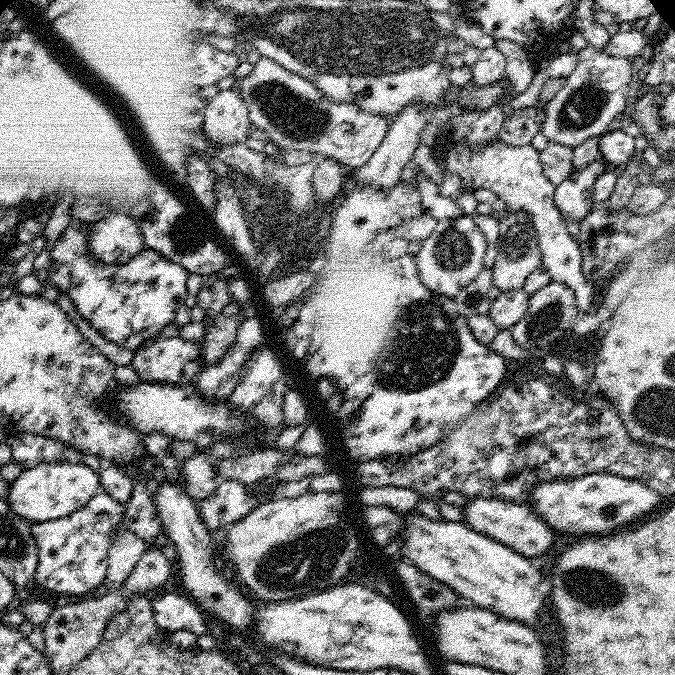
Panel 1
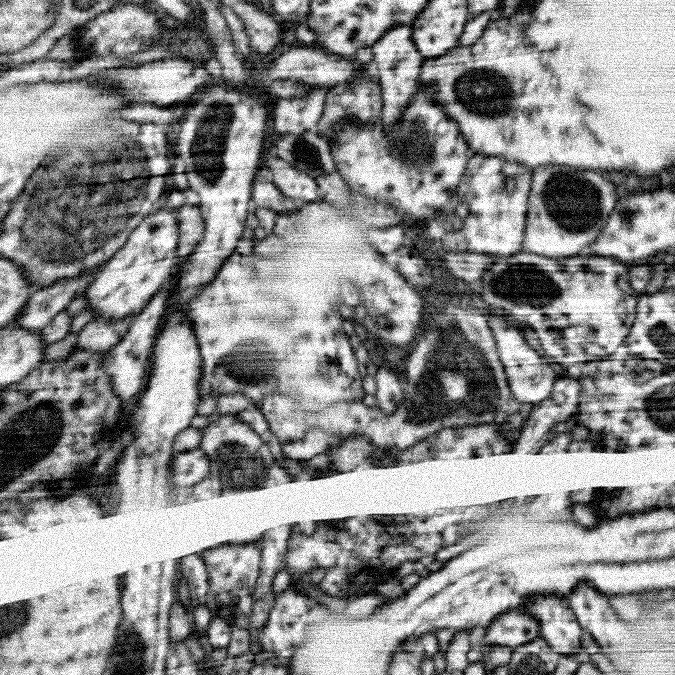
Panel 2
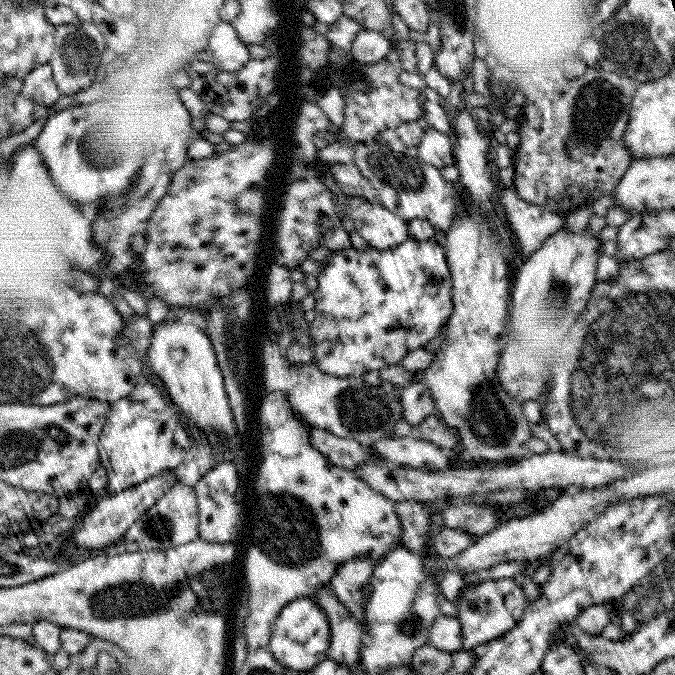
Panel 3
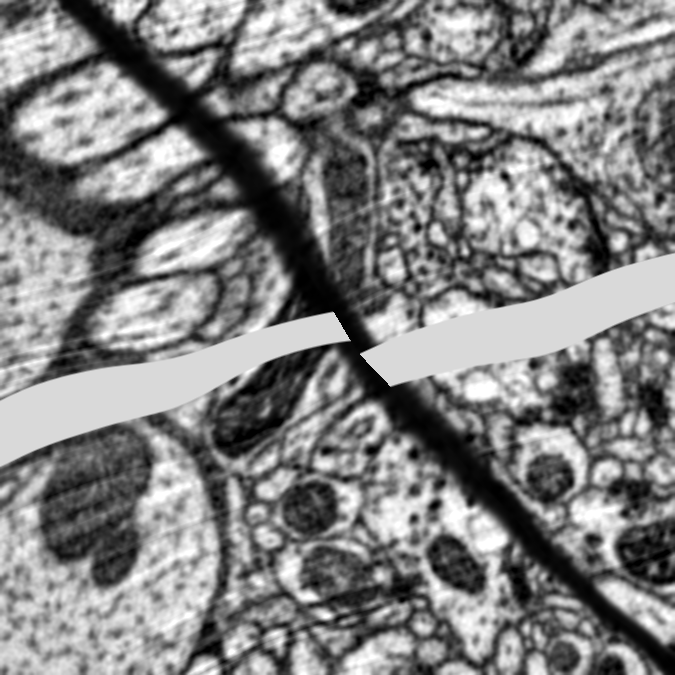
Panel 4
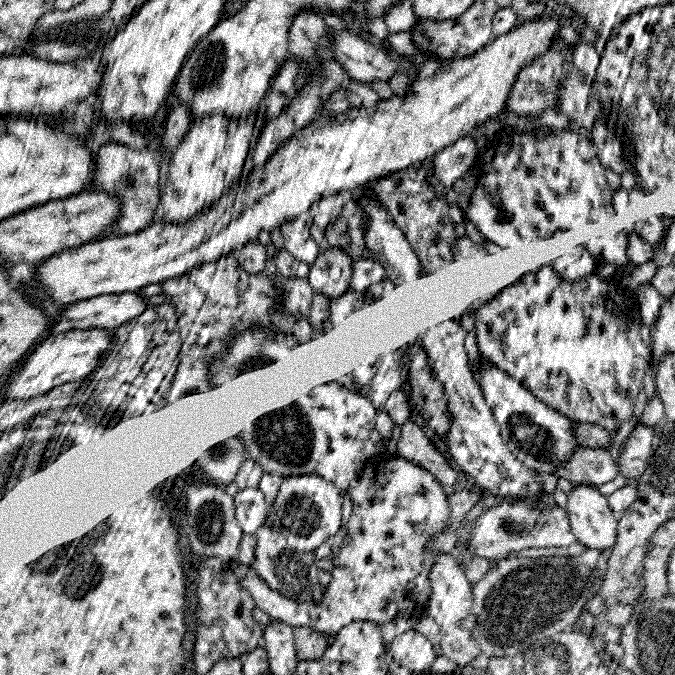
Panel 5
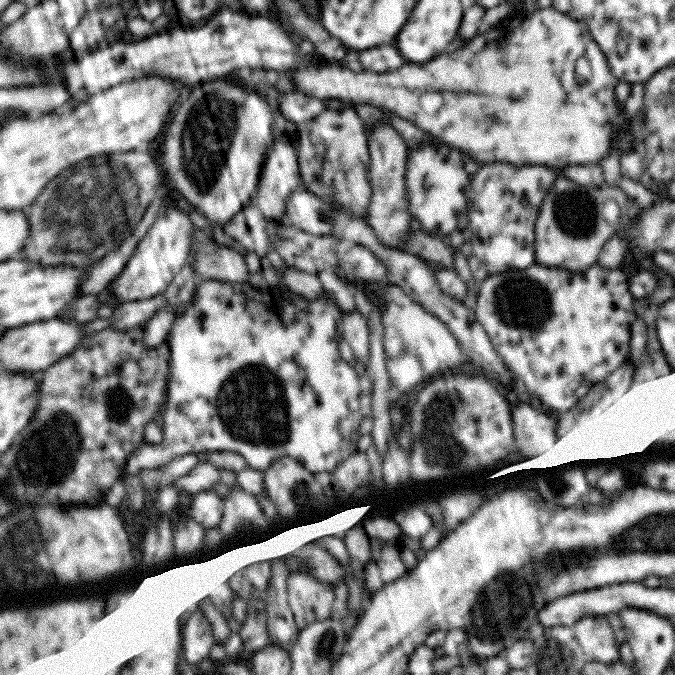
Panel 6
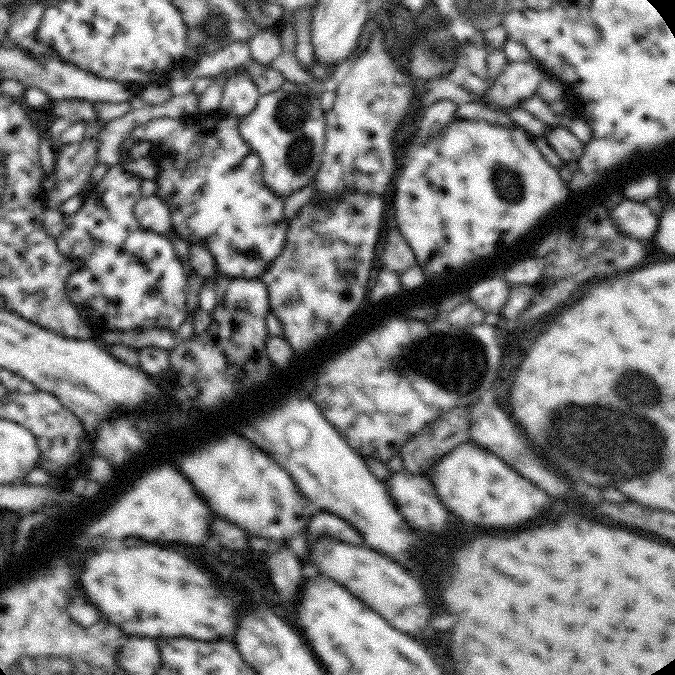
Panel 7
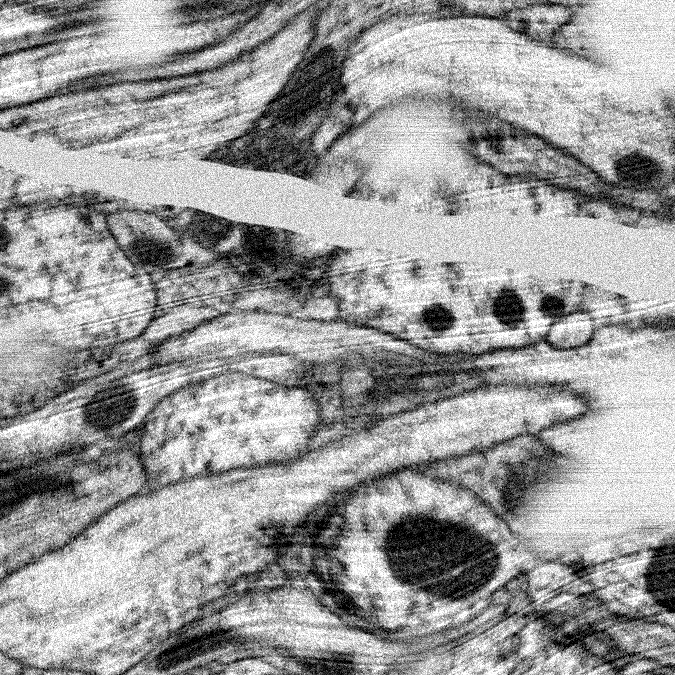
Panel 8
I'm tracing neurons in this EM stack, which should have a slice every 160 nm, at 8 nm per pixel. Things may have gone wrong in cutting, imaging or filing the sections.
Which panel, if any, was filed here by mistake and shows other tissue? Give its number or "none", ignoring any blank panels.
8

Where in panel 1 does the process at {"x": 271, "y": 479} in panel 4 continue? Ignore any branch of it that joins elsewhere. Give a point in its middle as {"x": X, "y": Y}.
{"x": 508, "y": 309}

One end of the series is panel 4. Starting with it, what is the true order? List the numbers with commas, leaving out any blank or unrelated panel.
4, 7, 5, 1, 6, 2, 3

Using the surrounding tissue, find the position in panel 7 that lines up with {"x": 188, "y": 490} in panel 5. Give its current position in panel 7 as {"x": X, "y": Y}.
{"x": 522, "y": 369}

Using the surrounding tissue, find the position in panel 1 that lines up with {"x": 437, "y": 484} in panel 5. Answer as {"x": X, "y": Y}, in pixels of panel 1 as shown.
{"x": 342, "y": 190}

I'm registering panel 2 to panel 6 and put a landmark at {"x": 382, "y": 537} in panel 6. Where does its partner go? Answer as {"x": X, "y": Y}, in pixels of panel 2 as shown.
{"x": 377, "y": 561}

